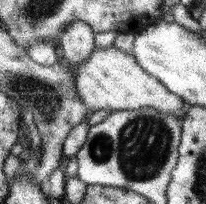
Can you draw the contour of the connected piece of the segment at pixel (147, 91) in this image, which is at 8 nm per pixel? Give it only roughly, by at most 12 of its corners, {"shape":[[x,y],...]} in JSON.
{"shape":[[94,47],[75,70],[96,110],[152,107],[182,120],[184,101],[134,55]]}

